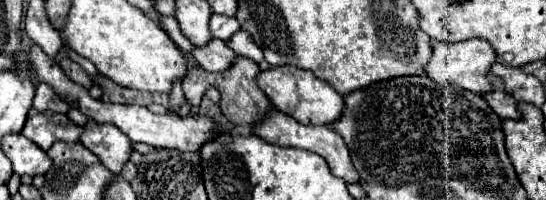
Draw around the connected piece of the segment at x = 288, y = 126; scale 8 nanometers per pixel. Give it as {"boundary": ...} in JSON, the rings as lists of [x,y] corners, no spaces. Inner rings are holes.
{"boundary":[[[274,111],[274,115],[270,115],[270,119],[266,119],[266,123],[262,125],[256,125],[254,127],[254,135],[258,137],[264,137],[264,141],[268,143],[274,143],[274,145],[284,145],[284,147],[300,147],[300,149],[308,149],[312,153],[318,153],[320,157],[326,159],[330,171],[334,175],[338,175],[340,179],[344,179],[346,183],[358,183],[360,177],[358,177],[358,171],[352,167],[352,161],[350,161],[350,153],[348,153],[348,147],[344,143],[344,139],[328,125],[302,125],[298,123],[296,119],[288,117],[286,113],[280,113],[280,111]]]}

